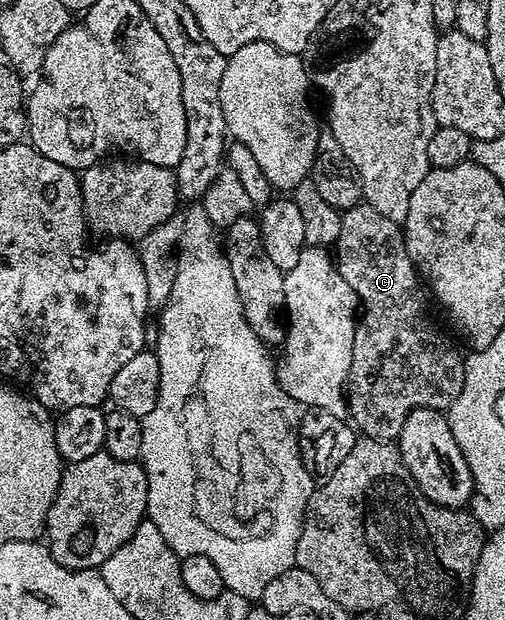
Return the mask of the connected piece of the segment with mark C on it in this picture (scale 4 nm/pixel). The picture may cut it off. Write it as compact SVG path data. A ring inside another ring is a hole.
M366 202L346 209L342 217L341 234L333 245L337 253L337 267L341 278L349 282L361 305L361 315L355 325L353 338L351 374L345 388L349 420L362 435L394 441L405 426L405 418L413 410L446 410L453 402L457 402L457 394L461 394L467 373L465 356L455 349L454 342L431 321L431 316L423 305L423 292L419 289L421 277L409 258L402 227L385 218L385 214Z

